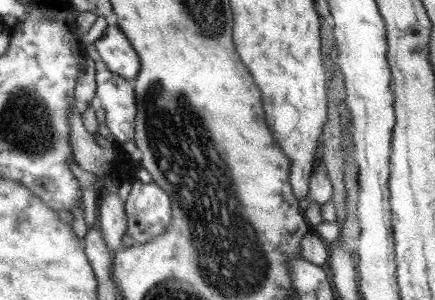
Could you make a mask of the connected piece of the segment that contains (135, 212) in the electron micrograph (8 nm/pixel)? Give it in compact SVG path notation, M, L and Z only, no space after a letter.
M134 180L133 188L125 201L125 215L126 234L137 243L151 241L165 233L171 225L171 199L157 184L143 184Z

